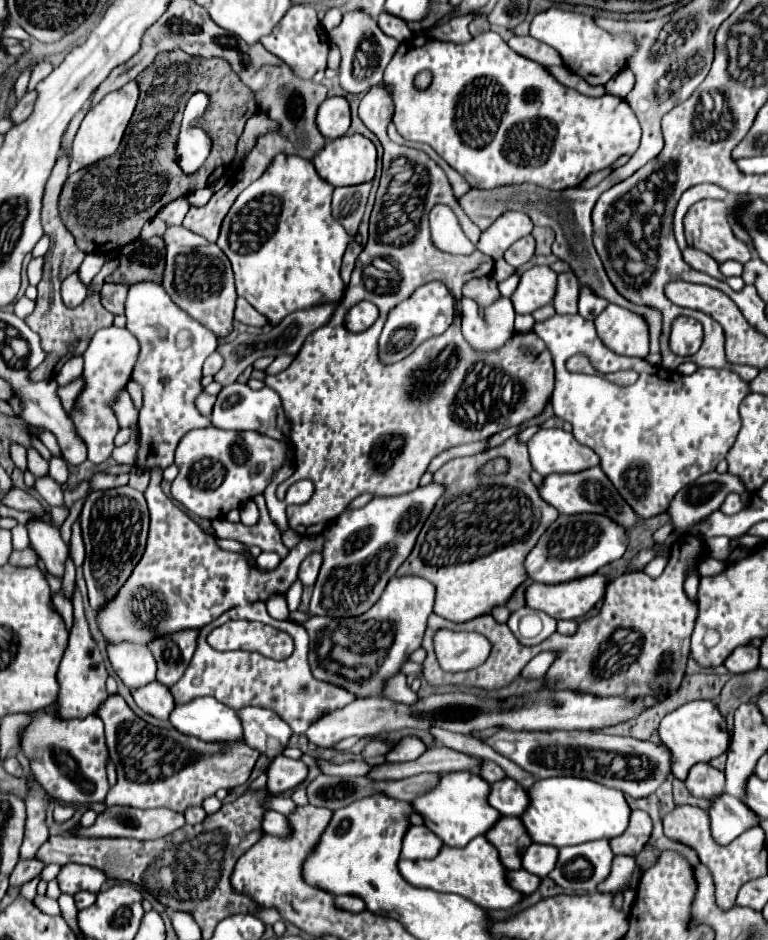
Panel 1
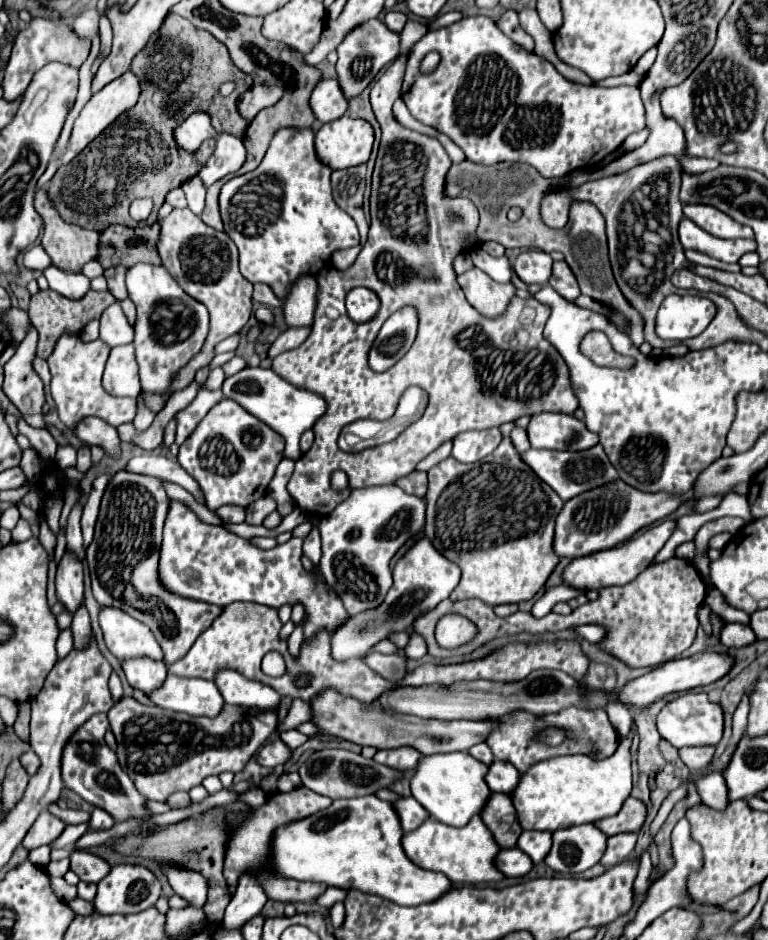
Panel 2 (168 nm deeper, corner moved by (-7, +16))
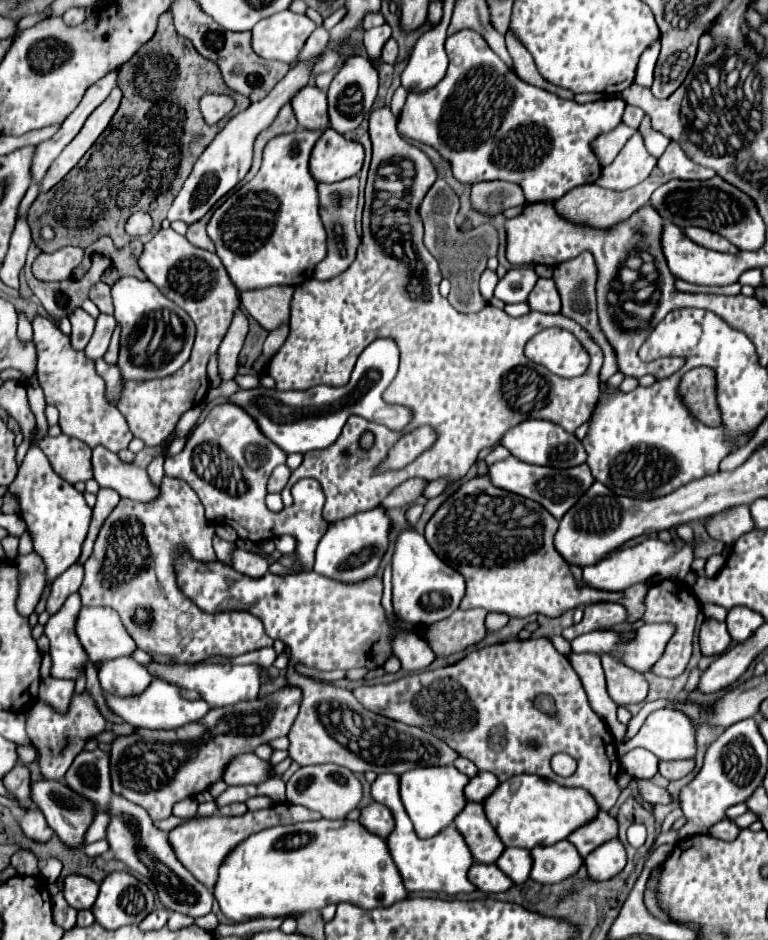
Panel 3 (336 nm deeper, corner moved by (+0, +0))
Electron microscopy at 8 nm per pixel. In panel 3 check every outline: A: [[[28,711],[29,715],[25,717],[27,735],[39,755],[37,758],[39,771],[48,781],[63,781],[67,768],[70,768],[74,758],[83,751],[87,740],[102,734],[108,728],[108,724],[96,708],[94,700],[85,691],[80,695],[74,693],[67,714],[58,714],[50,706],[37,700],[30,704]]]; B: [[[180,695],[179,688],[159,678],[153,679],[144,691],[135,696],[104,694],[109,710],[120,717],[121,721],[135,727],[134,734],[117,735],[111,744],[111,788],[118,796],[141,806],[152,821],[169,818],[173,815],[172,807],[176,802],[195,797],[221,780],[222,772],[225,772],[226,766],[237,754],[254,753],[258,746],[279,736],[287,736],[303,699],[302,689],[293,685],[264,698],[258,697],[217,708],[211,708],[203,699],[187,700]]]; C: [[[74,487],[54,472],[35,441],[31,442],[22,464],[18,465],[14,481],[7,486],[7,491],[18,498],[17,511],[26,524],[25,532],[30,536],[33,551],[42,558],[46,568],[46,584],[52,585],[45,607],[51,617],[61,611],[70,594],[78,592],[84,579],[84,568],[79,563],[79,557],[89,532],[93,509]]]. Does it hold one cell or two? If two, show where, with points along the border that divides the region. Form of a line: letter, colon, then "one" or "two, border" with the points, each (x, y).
A: one
B: two, border (210, 707), (199, 719), (172, 729), (150, 729), (146, 727), (135, 729)
C: two, border (78, 563), (76, 562), (68, 567), (51, 584)

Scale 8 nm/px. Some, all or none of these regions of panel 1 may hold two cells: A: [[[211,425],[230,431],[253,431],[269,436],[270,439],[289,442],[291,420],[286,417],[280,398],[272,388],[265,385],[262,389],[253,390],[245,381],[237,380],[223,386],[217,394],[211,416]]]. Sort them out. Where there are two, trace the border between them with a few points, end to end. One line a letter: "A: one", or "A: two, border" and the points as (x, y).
A: one

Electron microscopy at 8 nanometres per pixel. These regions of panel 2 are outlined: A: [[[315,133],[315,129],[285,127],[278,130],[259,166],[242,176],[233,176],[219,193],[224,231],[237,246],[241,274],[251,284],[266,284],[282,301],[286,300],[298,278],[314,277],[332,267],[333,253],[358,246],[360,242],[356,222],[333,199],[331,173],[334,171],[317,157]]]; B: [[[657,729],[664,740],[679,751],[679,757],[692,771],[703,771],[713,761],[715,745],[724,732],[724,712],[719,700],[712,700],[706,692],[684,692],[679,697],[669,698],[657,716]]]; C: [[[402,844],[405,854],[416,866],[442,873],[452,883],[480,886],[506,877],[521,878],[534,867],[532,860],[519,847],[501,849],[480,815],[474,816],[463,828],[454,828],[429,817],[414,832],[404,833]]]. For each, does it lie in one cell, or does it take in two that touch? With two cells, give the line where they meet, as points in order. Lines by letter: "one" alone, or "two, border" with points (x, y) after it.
A: one
B: two, border (714, 746), (687, 746), (678, 749)
C: two, border (501, 849), (495, 856), (495, 865), (506, 876)

